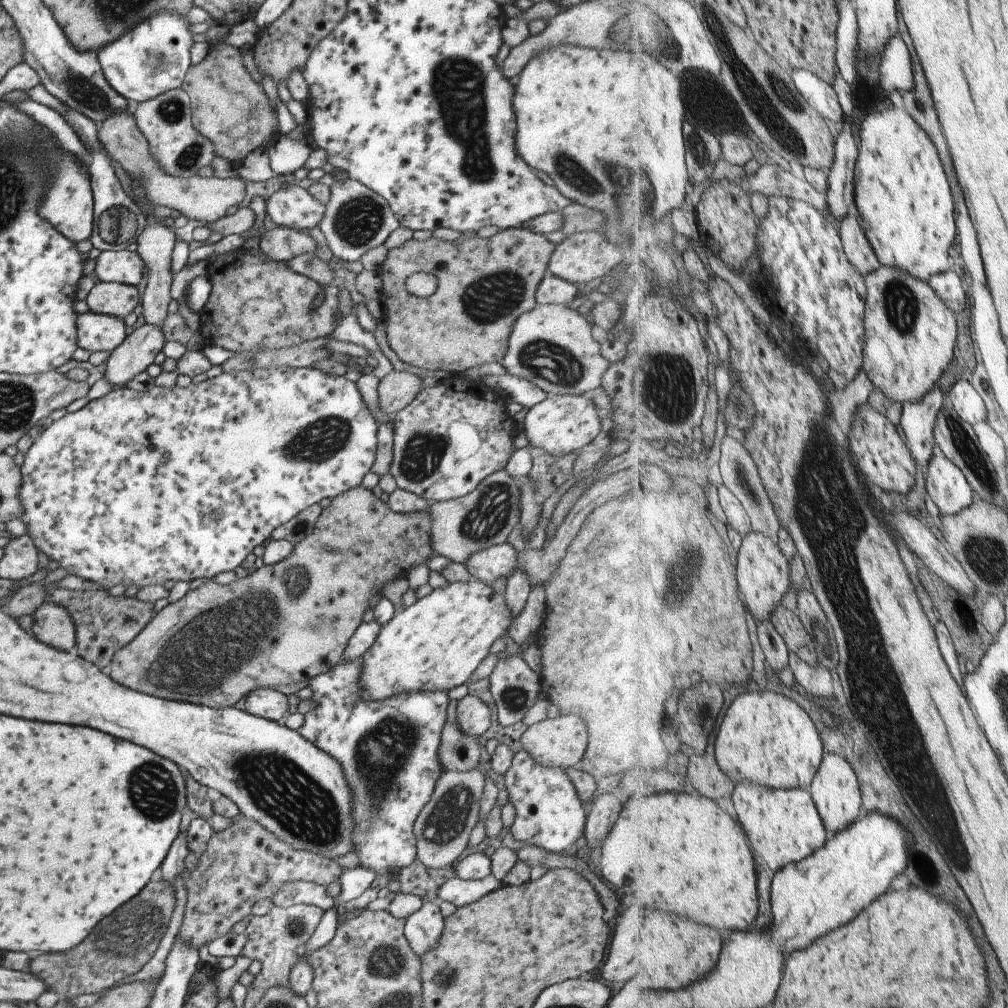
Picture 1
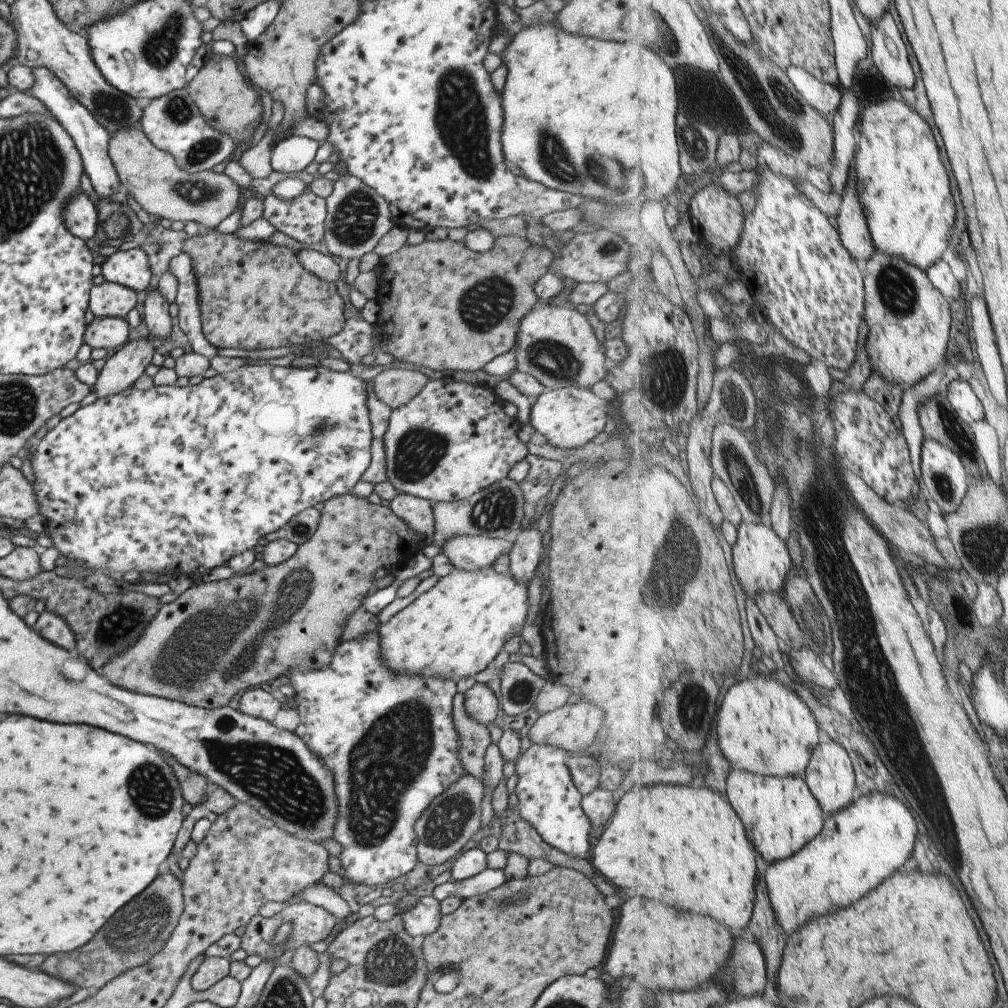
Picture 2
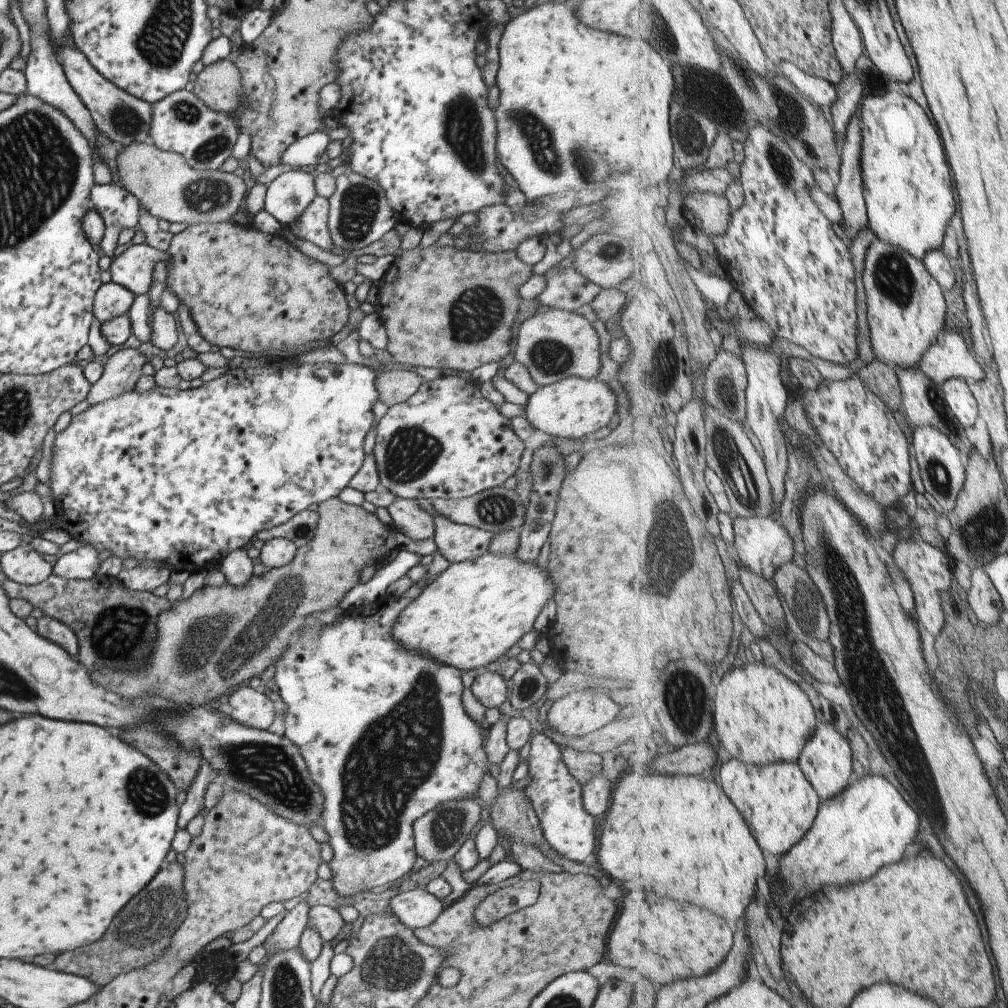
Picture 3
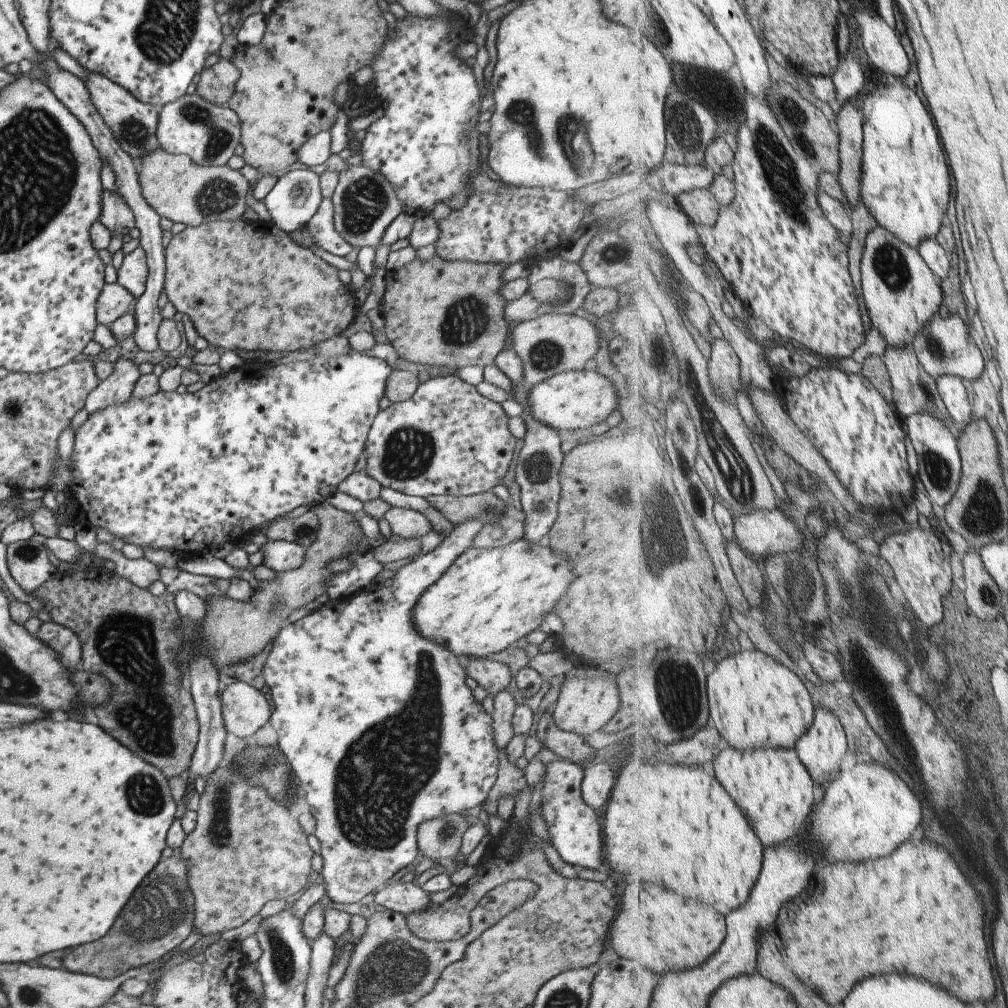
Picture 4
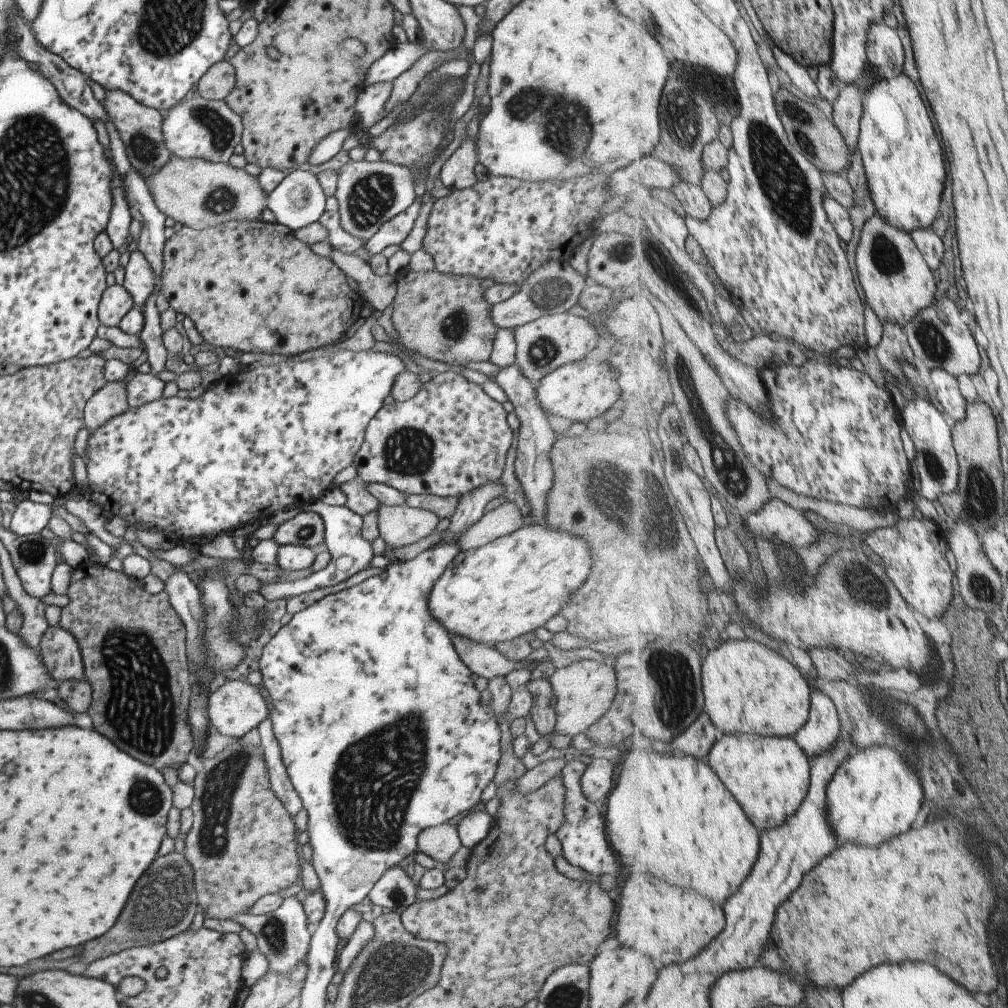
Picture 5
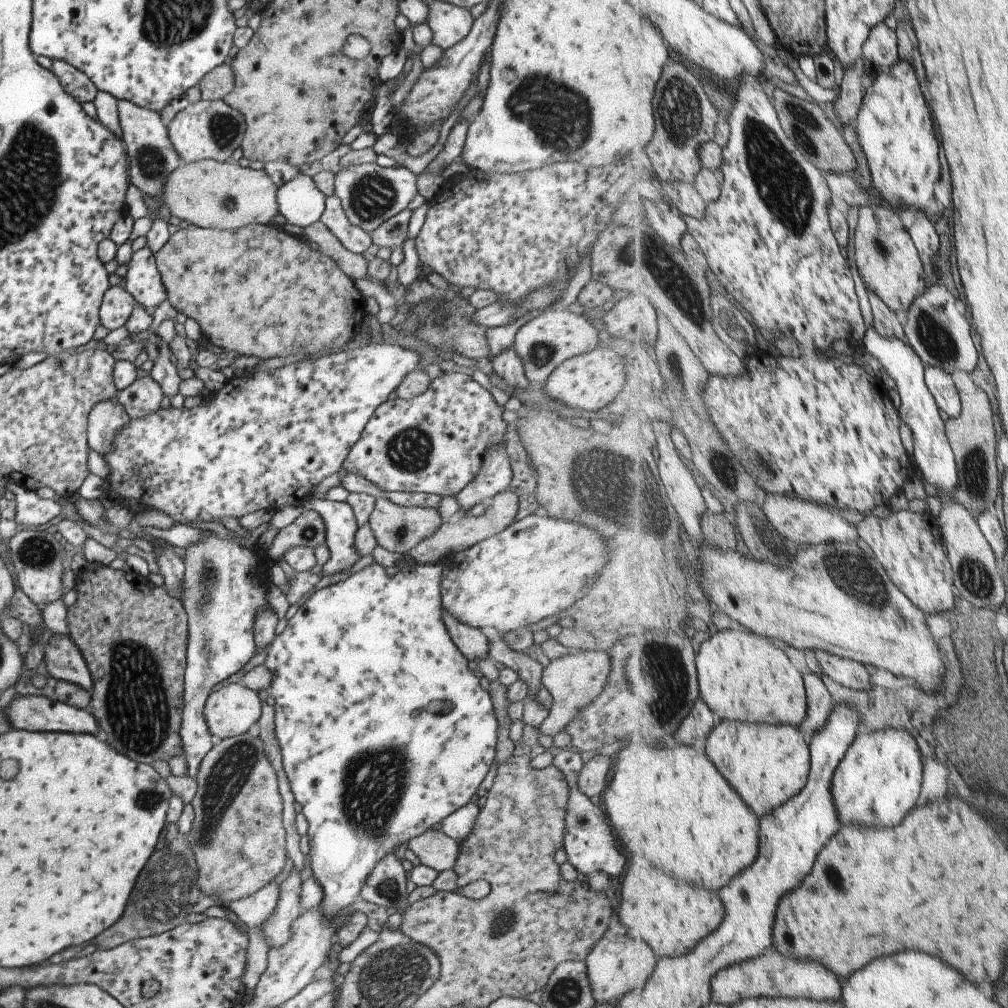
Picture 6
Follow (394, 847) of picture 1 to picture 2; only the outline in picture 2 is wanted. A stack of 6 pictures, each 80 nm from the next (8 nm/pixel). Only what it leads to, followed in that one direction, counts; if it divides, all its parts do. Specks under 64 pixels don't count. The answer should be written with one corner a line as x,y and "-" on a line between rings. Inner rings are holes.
378,632
369,634
367,638
363,638
357,642
340,643
330,658
328,665
322,666
320,669
309,669
301,671
300,669
292,669
287,676
291,680
289,686
297,692
293,700
298,708
295,709
299,716
299,723
293,732
307,745
307,748
316,757
319,757
327,768
332,772
334,780
334,793
337,799
337,820
333,827
332,840
335,840
341,847
339,860
347,878
345,880
350,884
367,884
367,886
377,886
377,884
385,884
389,880
393,880
398,876
407,874
416,862
416,834
413,828
414,822
419,815
431,804
431,801
443,790
449,786
449,783
455,782
464,770
461,768
460,762
456,757
456,748
458,736
454,731
451,711
453,695
456,693
455,681
447,679
436,679
433,677
401,677
393,673
390,669
384,667
384,661
380,660
378,654

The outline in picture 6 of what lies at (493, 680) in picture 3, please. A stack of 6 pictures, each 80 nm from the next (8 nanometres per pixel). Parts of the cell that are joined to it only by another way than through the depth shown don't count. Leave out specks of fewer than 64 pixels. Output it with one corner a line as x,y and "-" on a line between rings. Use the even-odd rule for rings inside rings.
443,610
442,617
449,638
471,666
476,665
478,660
487,658
489,648
487,633
458,623

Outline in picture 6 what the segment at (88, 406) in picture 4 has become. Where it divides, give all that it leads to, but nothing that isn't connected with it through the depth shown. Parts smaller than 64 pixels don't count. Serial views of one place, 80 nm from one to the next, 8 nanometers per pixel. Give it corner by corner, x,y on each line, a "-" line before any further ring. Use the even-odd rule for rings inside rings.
115,397
97,401
87,415
86,441
92,448
104,456
108,451
114,432
129,420
125,409

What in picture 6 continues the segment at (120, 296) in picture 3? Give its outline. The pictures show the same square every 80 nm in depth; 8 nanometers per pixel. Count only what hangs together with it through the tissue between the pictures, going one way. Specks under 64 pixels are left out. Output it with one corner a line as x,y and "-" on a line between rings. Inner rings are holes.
110,286
101,299
98,321
107,330
115,330
126,325
127,317
136,305
135,299
124,288

